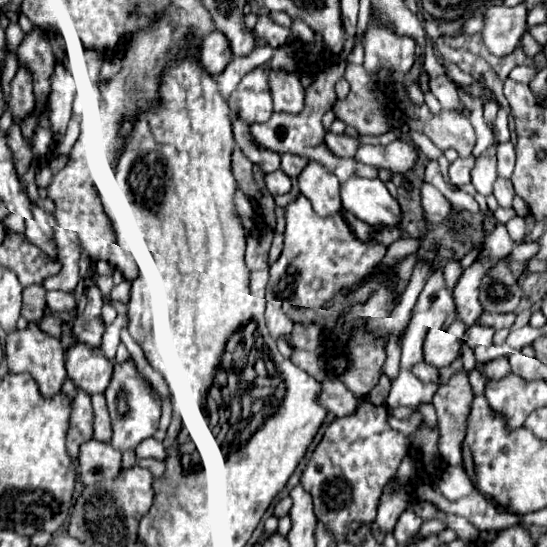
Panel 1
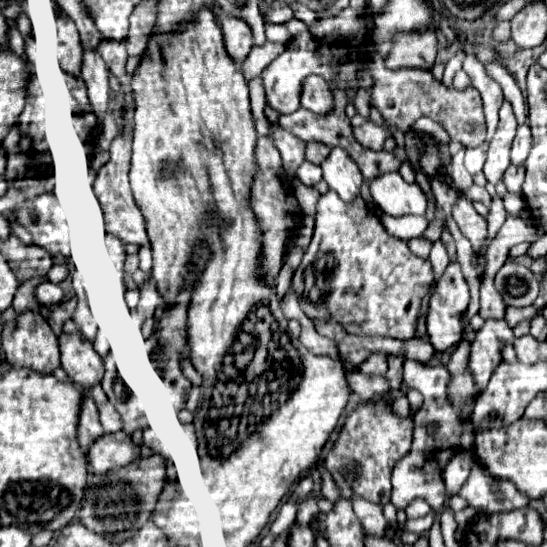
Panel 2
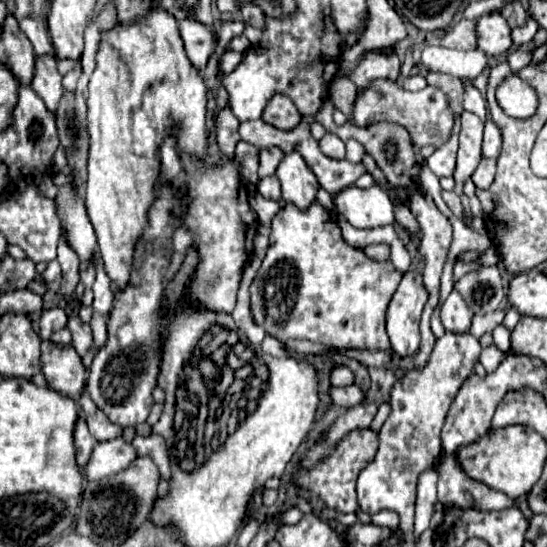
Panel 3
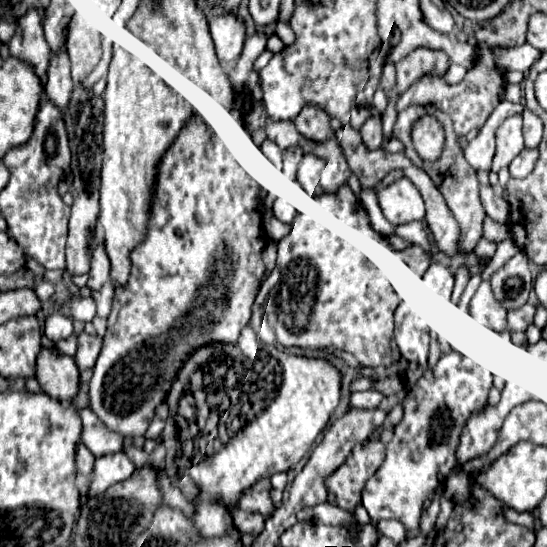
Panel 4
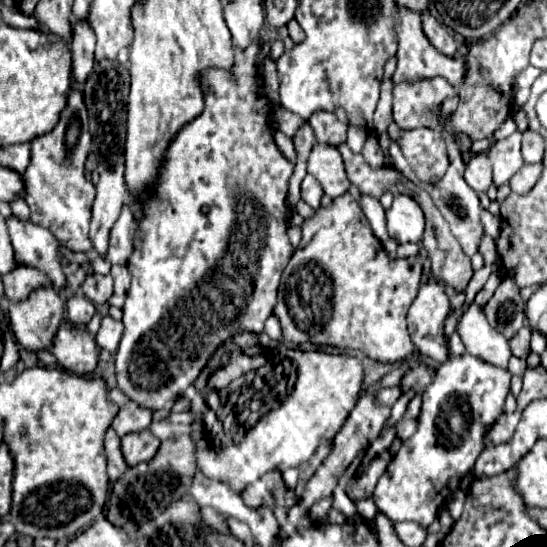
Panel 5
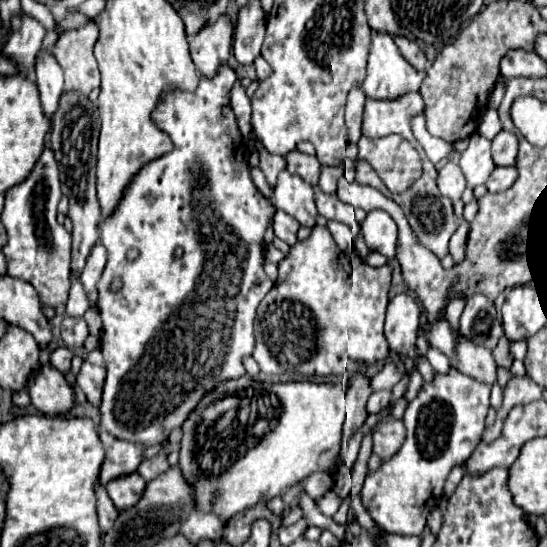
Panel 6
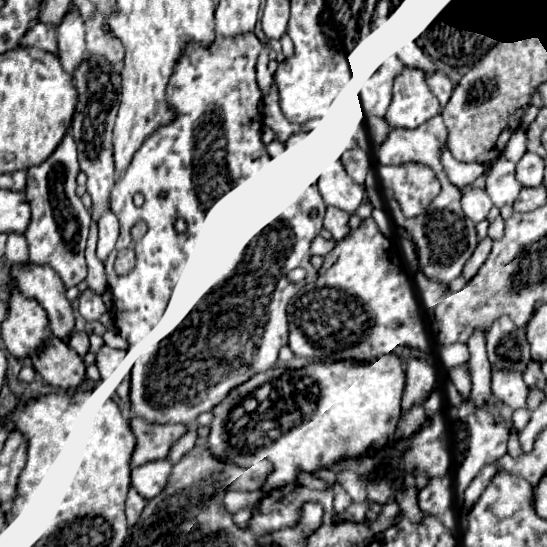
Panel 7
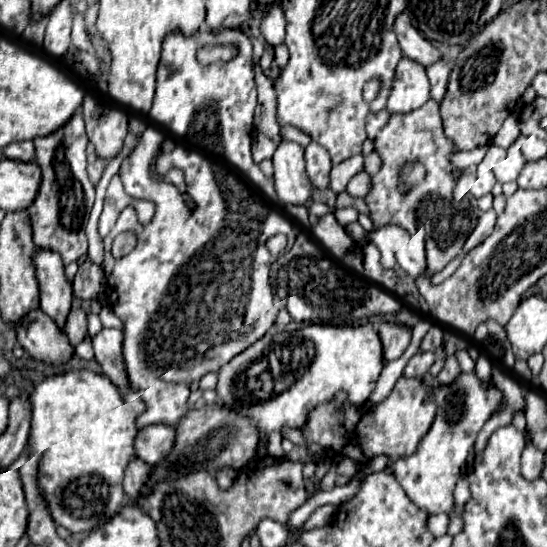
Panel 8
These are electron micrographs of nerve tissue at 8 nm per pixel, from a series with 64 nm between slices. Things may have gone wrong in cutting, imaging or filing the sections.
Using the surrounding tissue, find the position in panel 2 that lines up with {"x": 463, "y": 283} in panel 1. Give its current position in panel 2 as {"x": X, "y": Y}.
{"x": 479, "y": 273}

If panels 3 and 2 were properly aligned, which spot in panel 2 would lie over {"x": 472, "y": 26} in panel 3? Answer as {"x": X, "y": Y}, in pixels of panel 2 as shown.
{"x": 516, "y": 22}

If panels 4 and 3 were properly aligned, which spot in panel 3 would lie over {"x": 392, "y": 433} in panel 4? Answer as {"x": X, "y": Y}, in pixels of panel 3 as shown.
{"x": 385, "y": 426}

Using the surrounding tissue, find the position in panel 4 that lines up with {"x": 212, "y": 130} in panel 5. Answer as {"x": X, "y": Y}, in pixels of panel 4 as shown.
{"x": 189, "y": 151}

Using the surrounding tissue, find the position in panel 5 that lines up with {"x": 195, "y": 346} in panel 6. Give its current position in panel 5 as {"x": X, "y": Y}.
{"x": 217, "y": 307}

